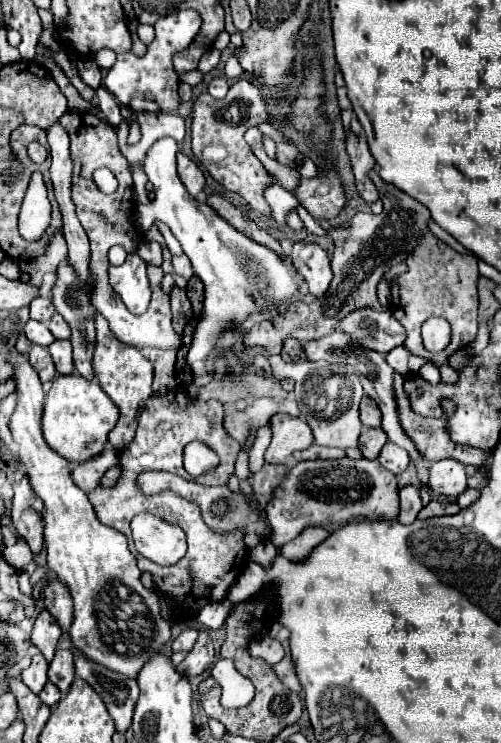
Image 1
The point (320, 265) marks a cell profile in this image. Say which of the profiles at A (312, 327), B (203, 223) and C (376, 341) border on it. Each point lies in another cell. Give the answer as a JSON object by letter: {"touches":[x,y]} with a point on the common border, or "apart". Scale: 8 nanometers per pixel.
{"A":{"touches":[330,280]},"B":{"touches":[297,270]},"C":"apart"}

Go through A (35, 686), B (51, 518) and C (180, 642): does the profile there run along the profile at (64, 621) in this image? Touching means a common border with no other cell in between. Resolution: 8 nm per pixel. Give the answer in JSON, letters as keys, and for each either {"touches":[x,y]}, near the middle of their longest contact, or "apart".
{"A":"apart","B":{"touches":[73,602]},"C":"apart"}

